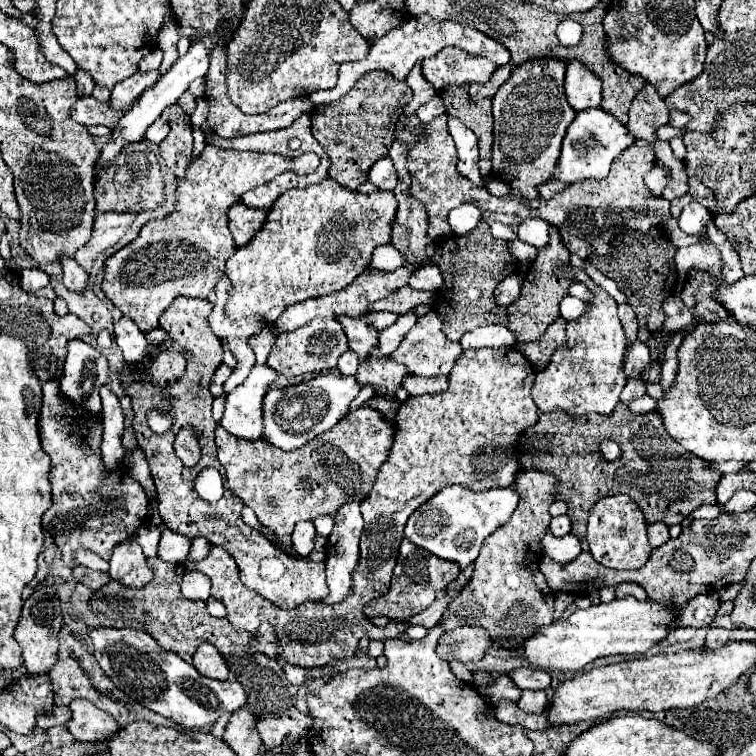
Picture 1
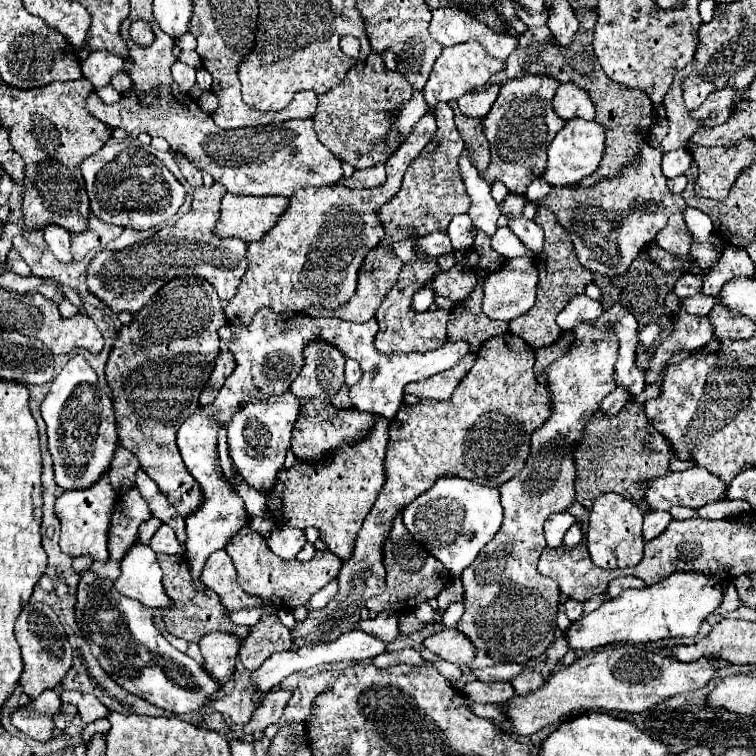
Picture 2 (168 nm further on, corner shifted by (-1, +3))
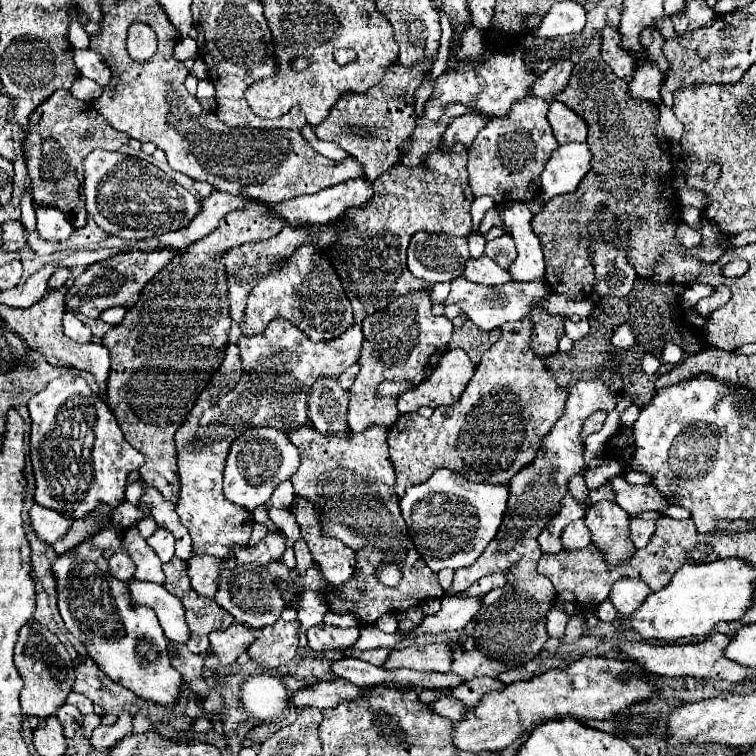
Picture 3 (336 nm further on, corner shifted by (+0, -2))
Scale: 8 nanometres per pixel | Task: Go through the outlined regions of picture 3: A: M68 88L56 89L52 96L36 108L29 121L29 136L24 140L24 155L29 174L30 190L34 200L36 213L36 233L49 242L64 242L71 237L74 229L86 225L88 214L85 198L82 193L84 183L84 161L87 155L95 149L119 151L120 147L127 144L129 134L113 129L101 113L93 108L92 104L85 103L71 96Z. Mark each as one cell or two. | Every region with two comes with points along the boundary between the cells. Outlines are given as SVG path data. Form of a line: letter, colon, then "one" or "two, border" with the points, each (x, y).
A: two, border (34, 206), (38, 204), (56, 206), (74, 228)

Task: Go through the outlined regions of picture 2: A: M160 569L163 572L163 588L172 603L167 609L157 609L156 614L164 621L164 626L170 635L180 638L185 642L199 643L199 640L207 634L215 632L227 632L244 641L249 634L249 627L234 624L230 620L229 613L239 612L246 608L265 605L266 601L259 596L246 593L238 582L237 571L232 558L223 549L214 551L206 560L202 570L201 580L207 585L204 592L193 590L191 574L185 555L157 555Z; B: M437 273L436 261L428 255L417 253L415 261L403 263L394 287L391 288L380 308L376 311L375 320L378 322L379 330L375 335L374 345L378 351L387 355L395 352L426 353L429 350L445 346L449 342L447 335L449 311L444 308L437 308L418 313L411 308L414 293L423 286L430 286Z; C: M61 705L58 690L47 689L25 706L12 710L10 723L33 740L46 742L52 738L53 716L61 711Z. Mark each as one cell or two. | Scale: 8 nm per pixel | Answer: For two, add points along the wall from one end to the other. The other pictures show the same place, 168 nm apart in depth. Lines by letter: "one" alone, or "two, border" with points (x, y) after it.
A: two, border (207, 589), (211, 589), (217, 595), (228, 613)
B: one
C: one

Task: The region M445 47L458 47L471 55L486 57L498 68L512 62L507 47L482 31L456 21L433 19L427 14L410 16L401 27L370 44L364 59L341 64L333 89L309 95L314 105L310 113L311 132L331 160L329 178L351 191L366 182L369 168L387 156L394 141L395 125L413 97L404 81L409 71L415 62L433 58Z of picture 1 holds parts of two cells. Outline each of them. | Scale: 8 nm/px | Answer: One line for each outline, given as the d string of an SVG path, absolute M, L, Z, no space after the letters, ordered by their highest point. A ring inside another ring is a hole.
M427 14L421 15L420 17L410 16L410 19L406 20L406 23L403 23L401 27L392 29L384 37L370 44L369 53L364 59L341 64L338 72L337 85L333 89L316 91L312 95L309 95L309 98L311 98L314 106L331 103L331 101L343 97L343 95L350 91L355 86L355 82L364 73L373 70L385 71L393 75L398 81L403 81L406 79L415 62L433 58L434 55L437 55L445 47L458 47L471 55L486 57L498 68L512 62L507 47L501 45L501 42L491 39L491 37L485 35L482 31L461 25L461 23L457 23L456 21L433 19L433 17Z
M373 70L364 73L343 97L314 106L310 113L311 132L331 160L329 178L351 191L364 184L369 168L387 156L394 141L395 125L412 97L407 81L398 81L385 71Z

